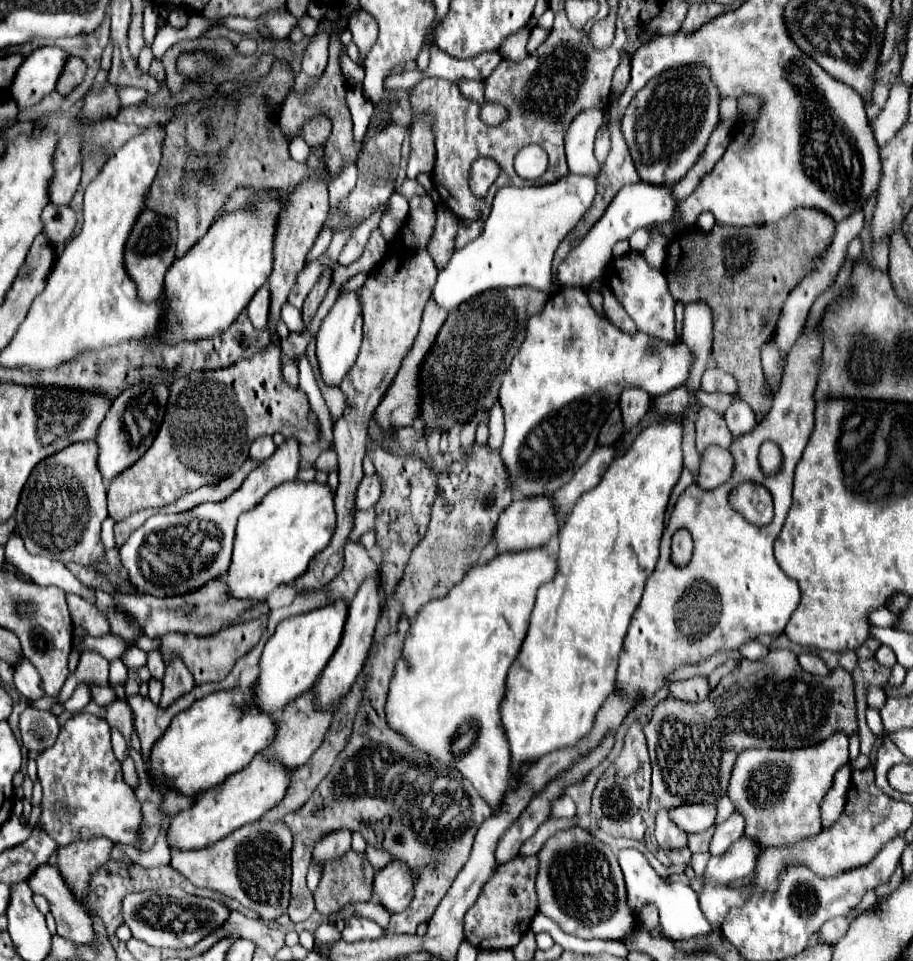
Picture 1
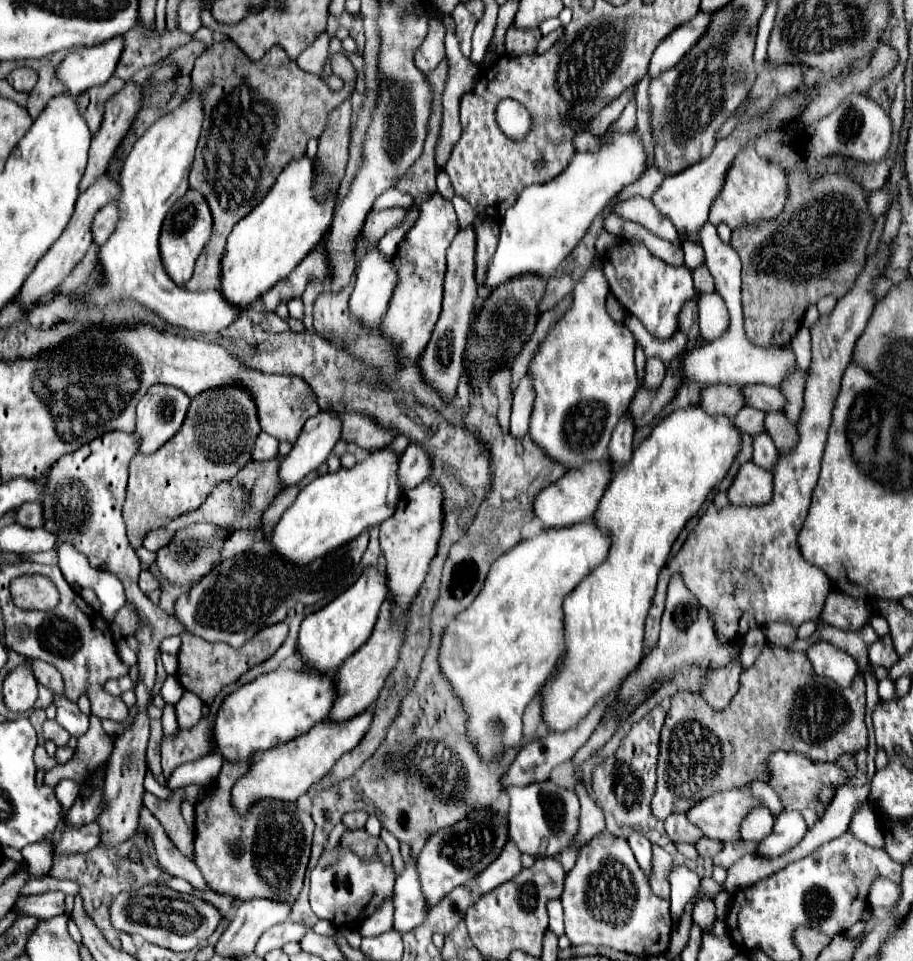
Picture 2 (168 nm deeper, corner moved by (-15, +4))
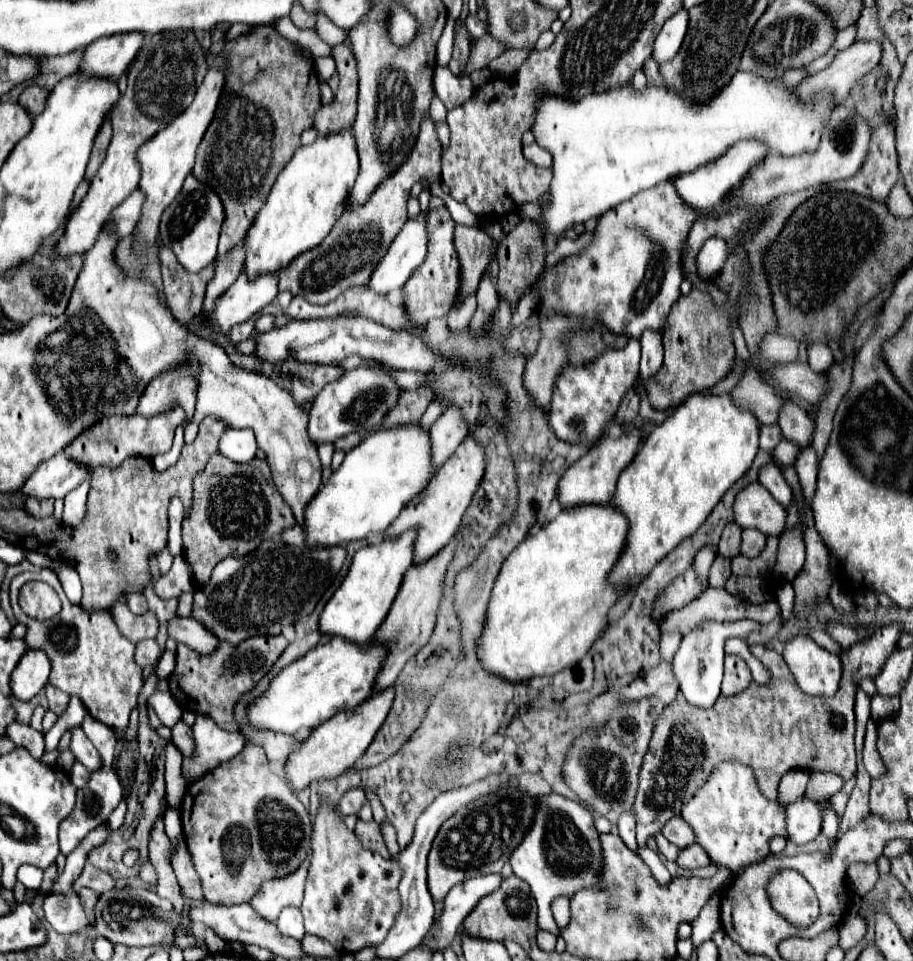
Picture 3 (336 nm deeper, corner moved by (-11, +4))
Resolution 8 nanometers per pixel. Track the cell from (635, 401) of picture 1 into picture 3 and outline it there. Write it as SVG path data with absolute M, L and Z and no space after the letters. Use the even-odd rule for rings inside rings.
M646 330L640 338L641 360L640 376L643 380L651 378L663 364L664 349L662 335L653 330Z

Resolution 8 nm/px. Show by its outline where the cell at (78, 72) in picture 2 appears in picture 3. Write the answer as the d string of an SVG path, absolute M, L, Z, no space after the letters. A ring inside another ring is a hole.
M113 34L99 38L85 48L79 64L79 74L85 74L87 78L117 80L135 58L143 38L143 34Z

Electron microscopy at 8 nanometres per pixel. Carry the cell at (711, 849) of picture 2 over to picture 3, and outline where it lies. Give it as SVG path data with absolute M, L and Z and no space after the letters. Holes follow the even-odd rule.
M691 844L691 846L683 848L677 858L677 864L683 868L697 868L697 866L705 866L709 862L711 862L709 856L705 854L705 850L699 844Z

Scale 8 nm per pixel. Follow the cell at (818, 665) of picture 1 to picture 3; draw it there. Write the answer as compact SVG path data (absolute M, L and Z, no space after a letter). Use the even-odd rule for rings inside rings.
M795 636L785 644L783 658L799 688L807 694L835 694L839 690L843 662L809 636Z

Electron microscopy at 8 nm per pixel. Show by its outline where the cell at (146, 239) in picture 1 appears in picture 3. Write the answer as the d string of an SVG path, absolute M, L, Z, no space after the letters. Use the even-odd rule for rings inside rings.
M187 176L181 188L181 194L163 212L161 228L159 228L161 244L167 244L173 250L173 254L177 256L177 262L185 270L199 272L217 256L221 222L223 222L223 208L221 208L219 196L209 186L203 186L203 182L199 184L193 176Z

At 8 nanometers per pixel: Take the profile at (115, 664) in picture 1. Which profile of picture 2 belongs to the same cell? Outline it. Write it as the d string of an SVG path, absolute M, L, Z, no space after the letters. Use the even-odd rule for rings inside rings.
M119 640L119 642L117 642L117 650L119 650L121 660L123 660L123 662L127 662L129 666L133 666L133 664L137 662L137 654L135 654L133 650L129 650L129 648L127 648L127 644L125 644L123 640Z

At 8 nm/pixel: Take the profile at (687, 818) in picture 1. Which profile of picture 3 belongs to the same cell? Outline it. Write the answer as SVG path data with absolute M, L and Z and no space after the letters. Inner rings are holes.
M729 760L729 762L721 762L721 766L715 768L715 774L711 774L711 778L701 786L701 790L695 794L695 798L691 798L691 802L687 802L687 806L683 806L681 816L695 830L695 836L697 836L695 842L699 846L703 846L703 850L709 854L709 858L713 862L727 866L733 874L739 874L745 866L759 862L769 854L769 838L773 838L773 836L787 838L785 810L781 808L781 814L779 814L779 808L781 806L777 802L767 800L759 792L753 770L749 770L749 766Z

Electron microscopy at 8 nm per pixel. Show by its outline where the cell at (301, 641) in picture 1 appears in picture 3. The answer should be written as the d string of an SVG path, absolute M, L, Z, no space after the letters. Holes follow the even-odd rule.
M409 530L395 540L383 540L375 546L357 550L347 578L331 596L319 618L319 632L329 638L341 636L343 640L357 646L367 644L367 640L373 638L375 630L387 616L405 570L413 564L413 542L415 530Z

